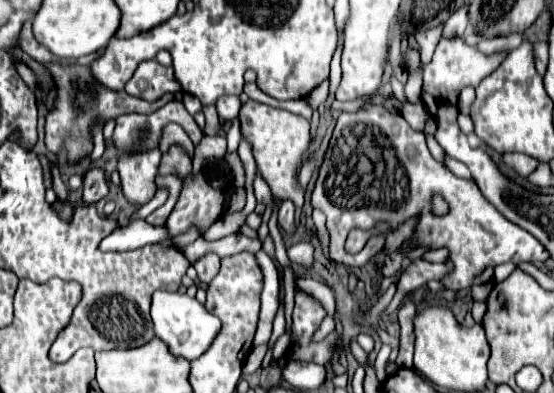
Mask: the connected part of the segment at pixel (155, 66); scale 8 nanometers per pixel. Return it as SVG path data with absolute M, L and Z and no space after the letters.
M147 60L139 64L133 78L127 82L125 92L153 102L167 92L181 92L181 84L177 82L171 68L161 66L157 60Z

